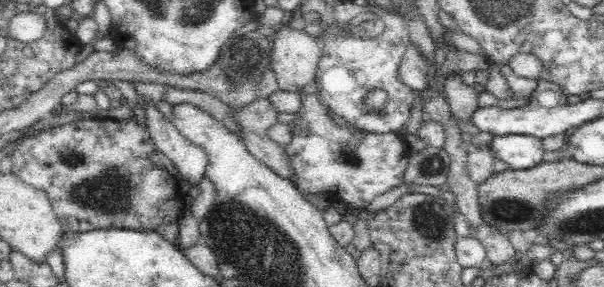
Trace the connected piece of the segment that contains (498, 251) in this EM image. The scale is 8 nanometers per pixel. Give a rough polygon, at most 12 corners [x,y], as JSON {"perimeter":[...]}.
{"perimeter":[[482,223],[474,237],[494,266],[515,259],[499,229]]}

